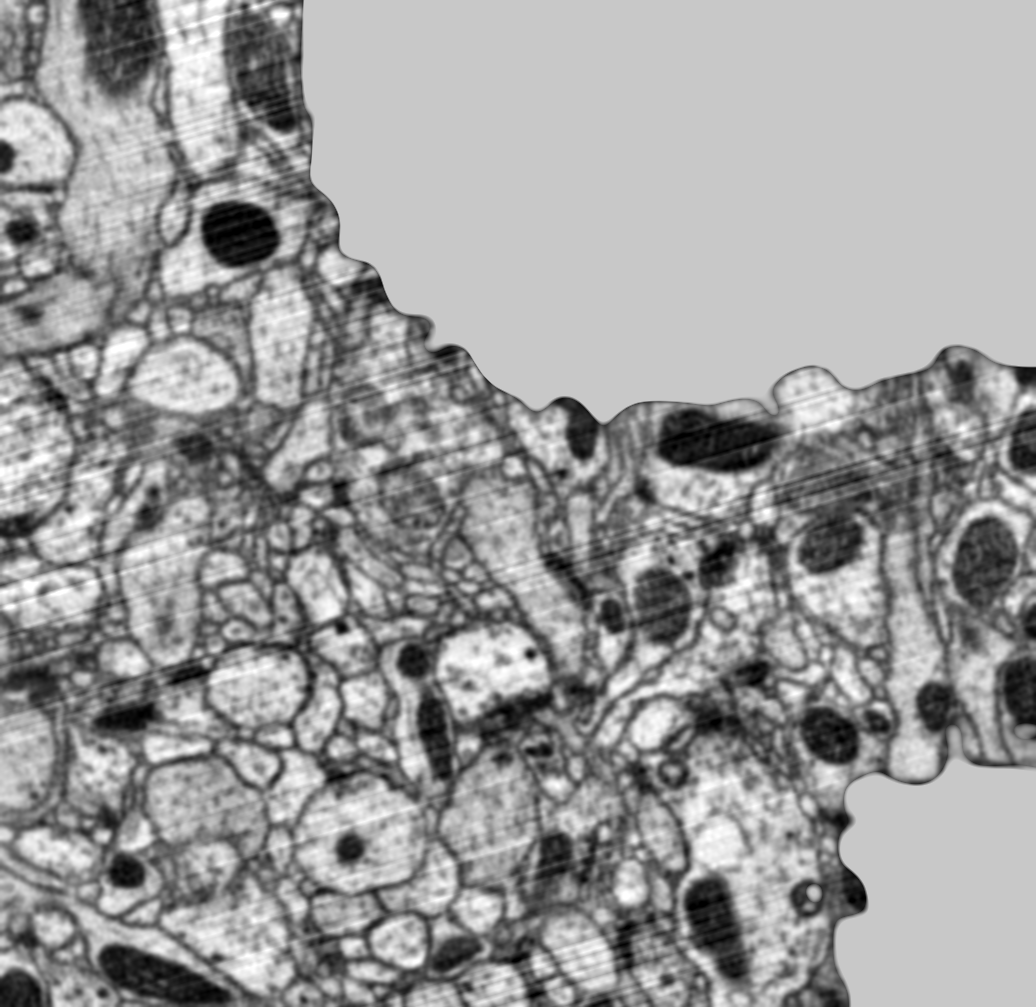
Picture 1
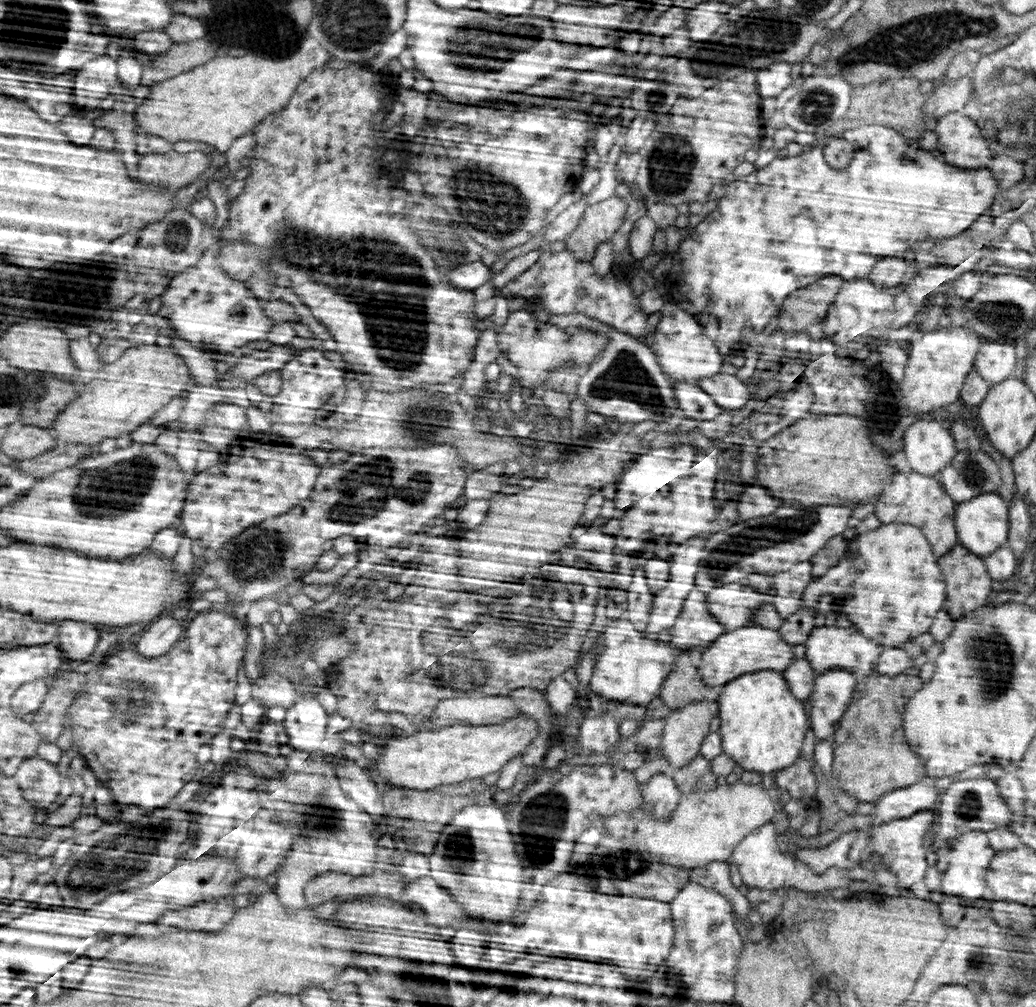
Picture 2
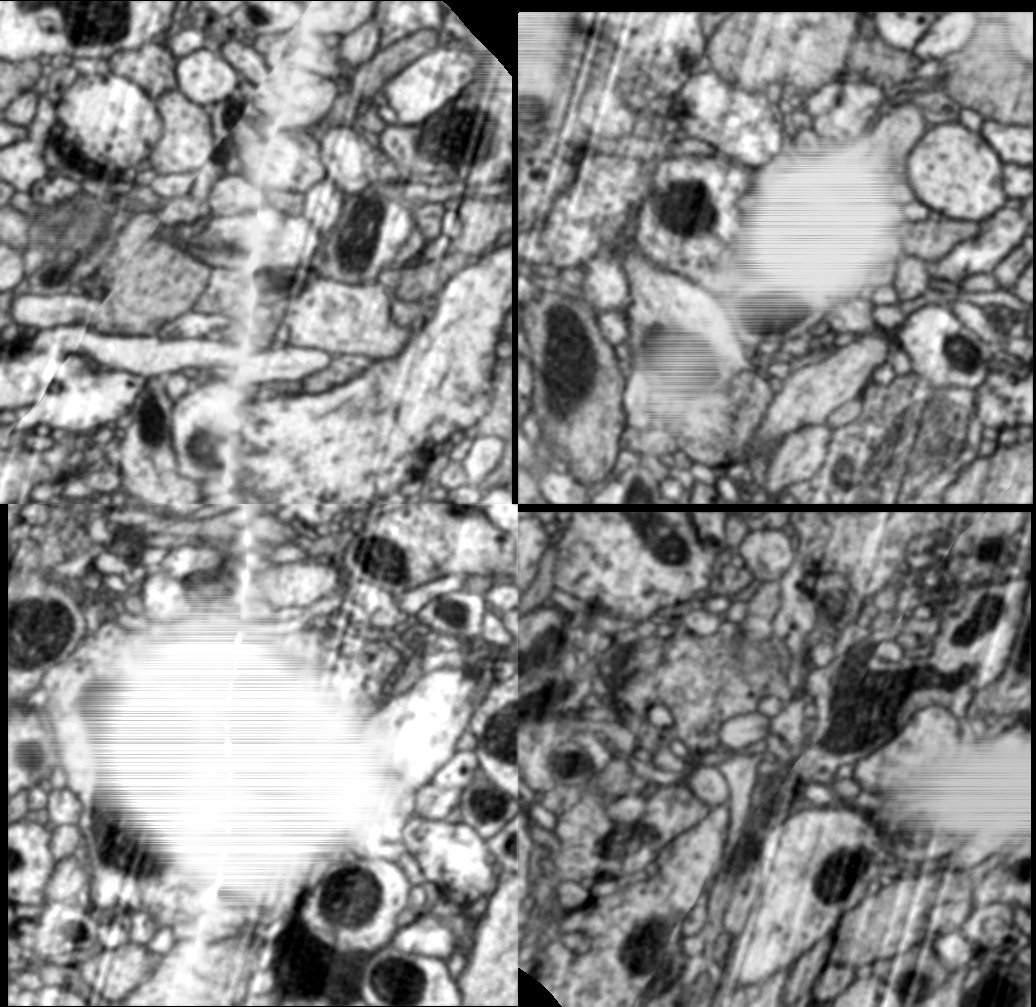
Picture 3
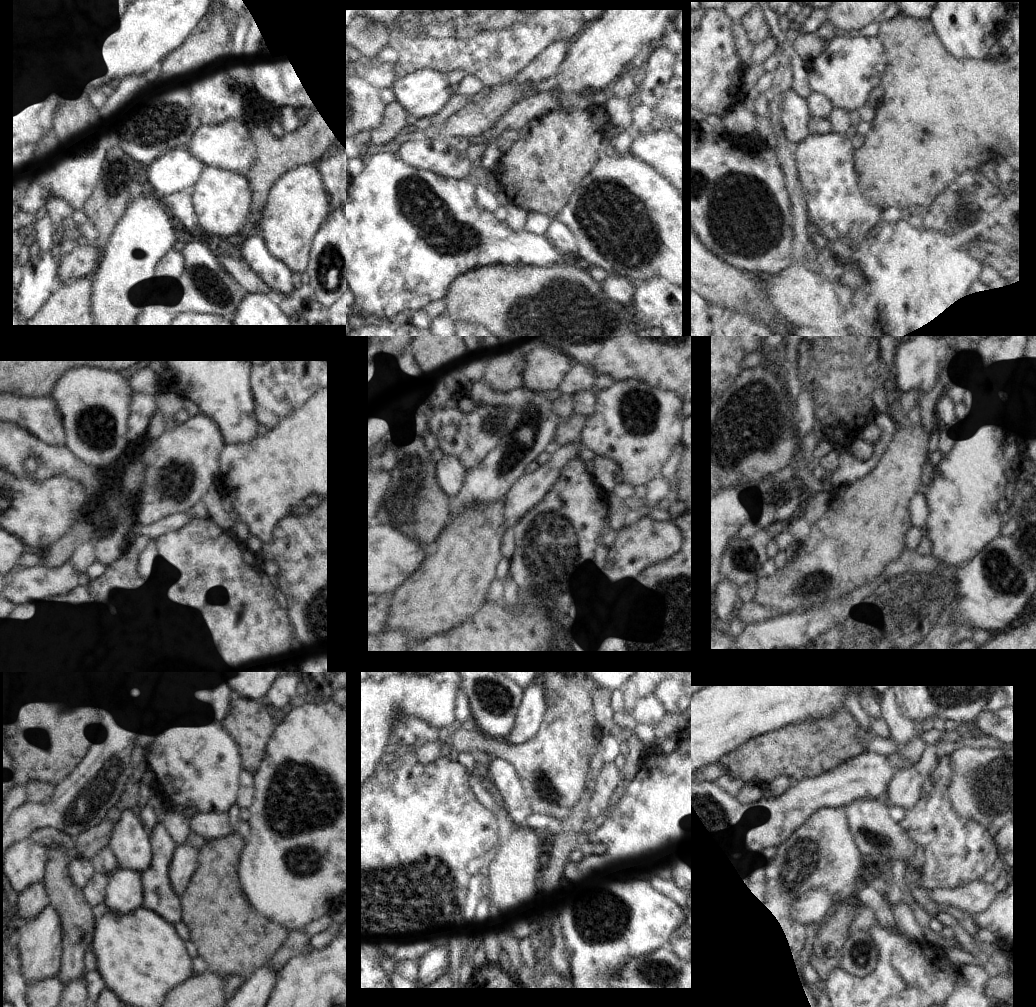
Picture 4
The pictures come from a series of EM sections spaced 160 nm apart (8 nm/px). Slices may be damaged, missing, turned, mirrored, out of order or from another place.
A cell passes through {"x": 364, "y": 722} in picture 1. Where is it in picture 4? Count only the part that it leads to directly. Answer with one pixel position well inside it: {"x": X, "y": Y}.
{"x": 24, "y": 861}

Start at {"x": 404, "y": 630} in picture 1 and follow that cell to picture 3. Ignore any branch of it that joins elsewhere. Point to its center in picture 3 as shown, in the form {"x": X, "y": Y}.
{"x": 1009, "y": 271}

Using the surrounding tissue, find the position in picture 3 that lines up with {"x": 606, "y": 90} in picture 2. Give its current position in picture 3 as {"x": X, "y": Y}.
{"x": 412, "y": 651}

